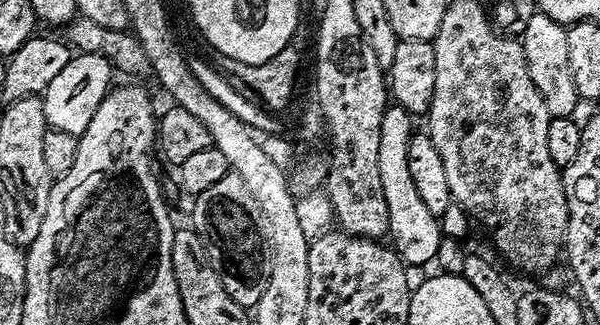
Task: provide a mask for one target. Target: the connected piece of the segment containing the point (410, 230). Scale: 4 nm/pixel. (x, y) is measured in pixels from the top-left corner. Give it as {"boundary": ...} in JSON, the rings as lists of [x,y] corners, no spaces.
{"boundary":[[[398,105],[388,106],[387,112],[383,114],[381,121],[381,149],[377,149],[377,165],[381,169],[381,189],[385,193],[385,205],[389,213],[389,232],[390,242],[393,244],[395,252],[398,253],[404,264],[413,266],[424,266],[430,264],[434,260],[439,243],[445,238],[440,220],[432,213],[430,207],[425,201],[421,201],[421,193],[417,186],[413,183],[412,174],[409,173],[409,155],[411,148],[411,136],[413,134],[413,116]]]}

